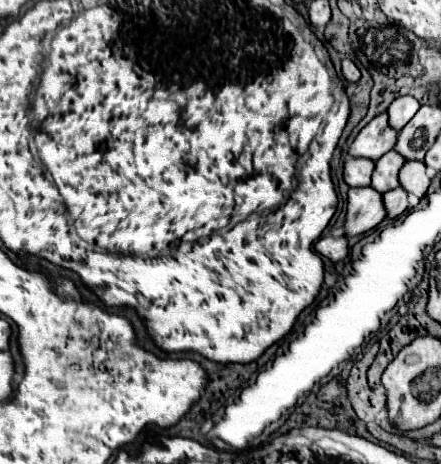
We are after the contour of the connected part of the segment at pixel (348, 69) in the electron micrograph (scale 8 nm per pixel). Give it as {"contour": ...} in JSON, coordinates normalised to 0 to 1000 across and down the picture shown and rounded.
{"contour":[[[782,125],[782,129],[773,134],[773,147],[778,147],[778,168],[782,168],[787,177],[810,177],[810,172],[819,168],[819,151],[810,147],[810,138],[805,138],[800,129]]]}

